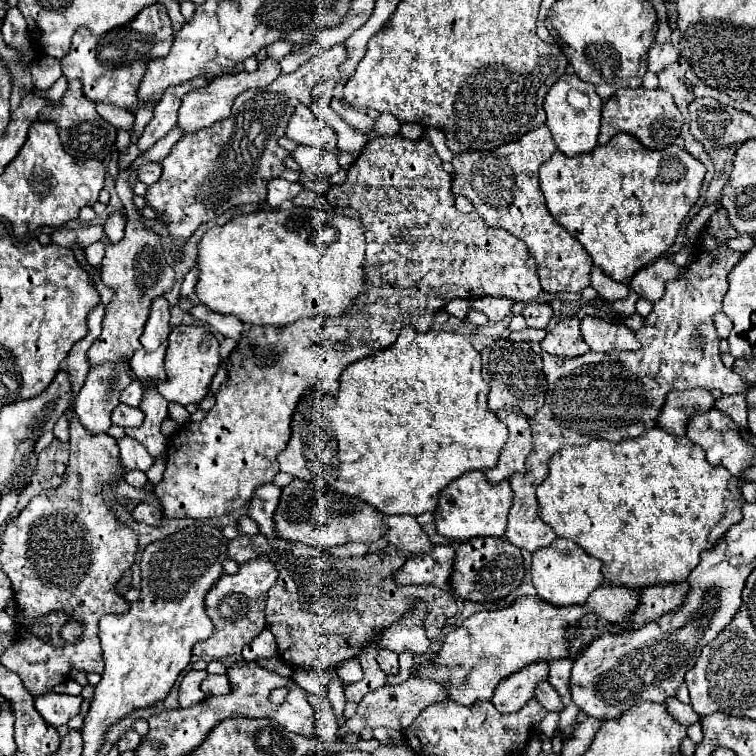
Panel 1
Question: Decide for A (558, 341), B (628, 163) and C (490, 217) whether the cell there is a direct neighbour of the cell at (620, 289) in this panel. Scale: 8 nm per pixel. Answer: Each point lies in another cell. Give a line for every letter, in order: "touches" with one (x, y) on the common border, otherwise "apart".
A: apart
B: touches (608, 275)
C: touches (589, 274)

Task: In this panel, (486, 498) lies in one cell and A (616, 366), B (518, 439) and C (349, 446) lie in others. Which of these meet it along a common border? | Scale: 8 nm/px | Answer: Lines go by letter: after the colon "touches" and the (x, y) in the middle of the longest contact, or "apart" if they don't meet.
A: touches (509, 507)
B: touches (493, 483)
C: touches (452, 481)

